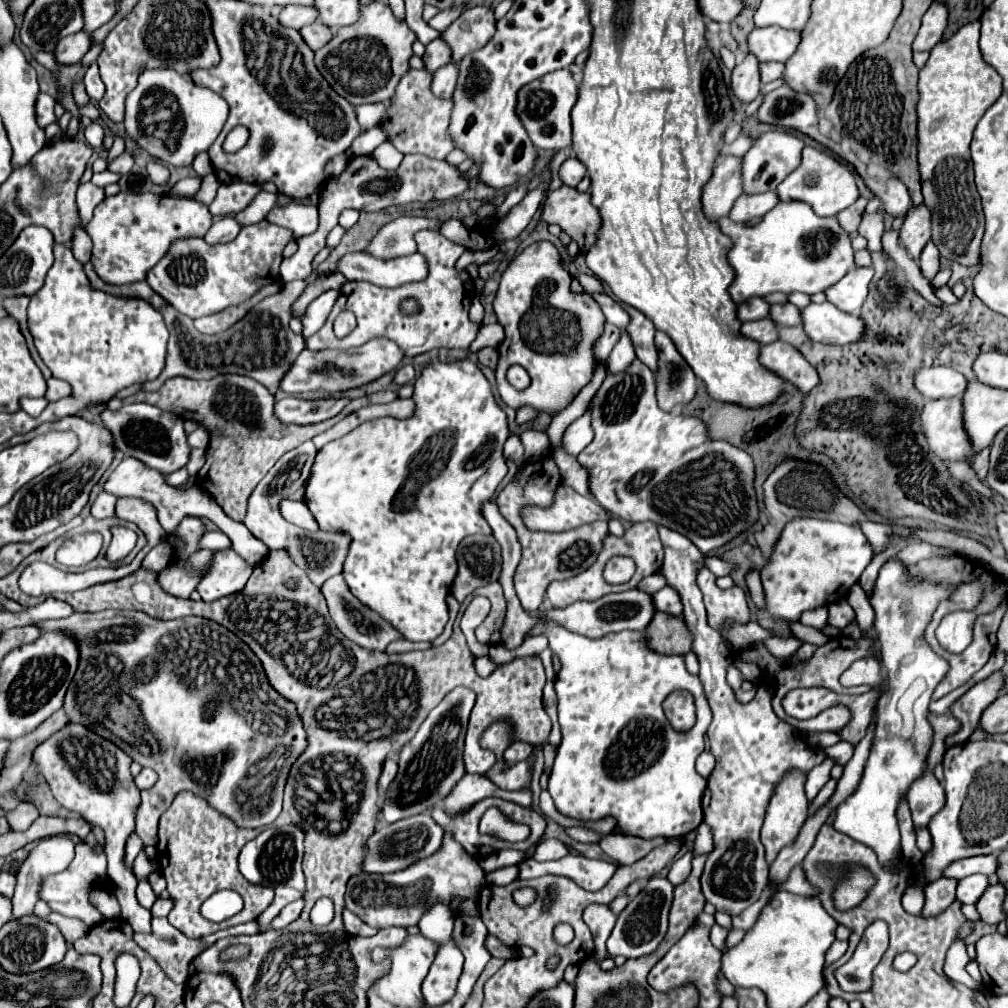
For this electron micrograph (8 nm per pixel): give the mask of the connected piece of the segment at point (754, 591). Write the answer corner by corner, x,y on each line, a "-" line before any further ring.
756,569
748,571
746,573
746,585
748,585
748,593
750,593
750,599
754,601
754,605
762,605
764,603
764,595
762,595
762,583
760,583
760,573

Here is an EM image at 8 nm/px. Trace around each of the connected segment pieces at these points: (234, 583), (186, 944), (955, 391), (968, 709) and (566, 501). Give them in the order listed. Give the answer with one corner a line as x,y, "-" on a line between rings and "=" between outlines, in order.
216,551
208,571
196,585
196,591
202,595
204,601
216,601
240,591
246,585
250,573
252,567
244,559
240,559
236,551
=
174,939
170,945
164,945
164,951
148,951
162,971
174,981
174,983
184,983
190,975
190,965
192,961
206,949
202,939
=
920,367
914,373
914,387
926,399
962,397
966,379
952,367
=
1002,673
990,675
988,679
970,687
960,699
956,699
956,703
952,703
950,715
954,719
960,719
960,731
956,731
956,735
948,735
948,739
944,741
946,747
968,741
972,731
978,727
984,707
988,707
996,699
996,695
1002,691
1002,685
1004,685
=
560,483
550,507
522,507
524,525
530,531
570,531
594,521
610,521
610,515
592,499

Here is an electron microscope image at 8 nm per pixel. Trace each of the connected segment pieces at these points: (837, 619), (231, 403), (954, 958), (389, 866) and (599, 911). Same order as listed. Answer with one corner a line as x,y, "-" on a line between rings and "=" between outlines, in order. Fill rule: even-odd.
846,601
832,603
830,617
828,617
828,625
832,625
832,627
836,627
836,629
842,631
852,619
854,619
854,609
=
220,375
212,379
174,377
174,379
168,379
160,387
160,391
136,393
124,399
124,403
144,401
164,411
172,411
174,415
192,417
194,421
204,423
210,429
210,445
206,449
206,463
198,471
200,487
216,499
216,503
224,509
224,513
230,519
242,521
246,515
246,501
250,493
284,453
312,439
314,435
330,429
348,413
354,413
360,407
366,407
372,403
380,403
380,401
384,403
386,401
384,397
386,395
374,393
362,399
354,399
336,417
316,423
316,425
306,425
306,427
280,425
274,417
274,397
268,393
264,385
244,375
=
952,941
948,953
946,953
946,965
944,965
944,973
948,979
956,981
956,983
964,983
972,989
976,989
976,981
972,981
972,977
966,973
966,965
970,963
968,955
966,955
966,947
964,941
=
420,813
408,819
400,819
386,827
376,825
376,831
370,835
368,843
364,843
364,873
396,873
418,859
434,855
442,847
444,831
430,817
430,813
=
590,905
584,911
584,923
590,927
590,931
594,935
594,943
596,943
594,959
598,963
602,959
608,959
610,955
606,953
606,935
610,935
610,931
616,923
616,915
606,905

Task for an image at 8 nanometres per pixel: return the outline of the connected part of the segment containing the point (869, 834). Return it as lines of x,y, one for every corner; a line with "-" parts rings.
886,561
878,571
878,577
872,587
872,595
868,599
876,613
874,627
878,631
882,663
888,669
890,683
888,683
888,689
884,691
884,695
878,699
874,741
870,747
868,761
864,765
862,779
858,783
858,789
848,799
844,799
844,803
840,807
836,807
836,817
832,823
836,831
850,835
852,839
870,847
878,855
880,863
884,863
884,867
888,867
888,871
898,871
898,861
900,861
900,829
898,829
896,809
898,809
898,803
904,797
904,793
910,789
910,783
920,779
926,771
926,755
932,747
932,725
928,723
928,703
930,703
934,687
942,681
942,677
948,671
948,663
942,657
938,657
934,651
928,651
928,645
922,639
922,631
926,629
938,603
942,599
950,597
954,591
950,587
932,587
932,585
906,587
906,585
902,585
902,573
904,573
904,563

